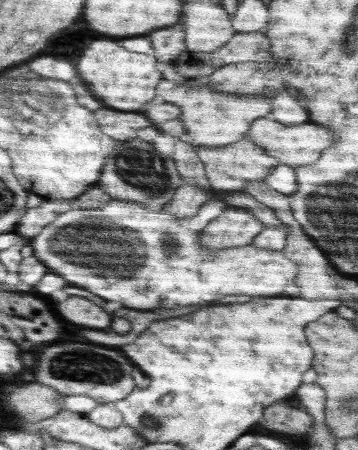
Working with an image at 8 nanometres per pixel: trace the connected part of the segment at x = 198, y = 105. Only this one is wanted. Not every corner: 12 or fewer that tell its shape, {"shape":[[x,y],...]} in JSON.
{"shape":[[203,86],[161,90],[199,146],[245,139],[267,117],[263,95]]}

